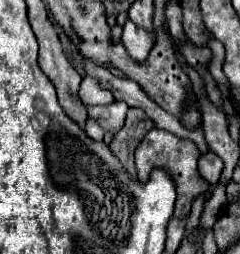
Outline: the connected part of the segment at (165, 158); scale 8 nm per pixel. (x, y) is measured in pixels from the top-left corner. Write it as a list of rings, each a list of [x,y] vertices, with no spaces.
[[[151,129],[143,141],[139,143],[139,147],[135,149],[135,165],[137,165],[137,175],[141,177],[139,181],[145,183],[149,181],[149,175],[153,169],[163,169],[169,173],[169,177],[173,179],[175,183],[175,189],[177,189],[177,203],[175,203],[175,211],[173,211],[173,217],[177,219],[183,219],[189,215],[191,211],[191,203],[199,197],[199,195],[207,195],[211,191],[211,185],[201,179],[199,171],[197,171],[197,161],[199,161],[201,153],[199,149],[195,147],[193,141],[189,139],[179,139],[175,137],[173,133],[169,131],[161,131],[161,129]]]

